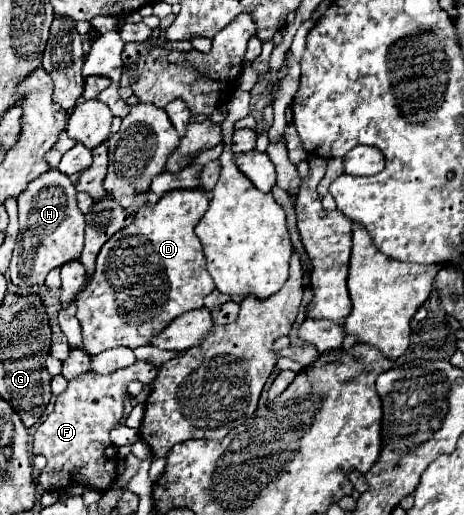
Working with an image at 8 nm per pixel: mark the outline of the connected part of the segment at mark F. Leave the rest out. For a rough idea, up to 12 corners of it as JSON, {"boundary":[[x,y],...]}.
{"boundary":[[137,361],[69,381],[39,425],[43,491],[117,479],[109,439],[131,381],[159,367]]}

